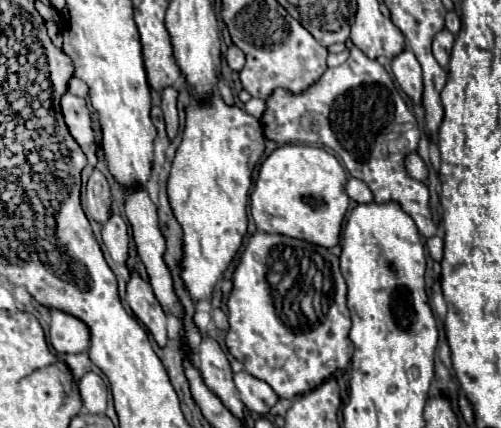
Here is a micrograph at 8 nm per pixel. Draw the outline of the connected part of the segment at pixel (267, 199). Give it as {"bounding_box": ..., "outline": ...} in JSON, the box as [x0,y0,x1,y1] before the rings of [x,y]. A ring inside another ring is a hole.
{"bounding_box":[251,145,349,247],"outline":[[[285,145],[275,149],[261,165],[259,179],[255,183],[255,191],[251,193],[251,217],[259,231],[287,235],[293,239],[309,241],[321,247],[335,247],[341,235],[341,223],[345,219],[349,197],[345,193],[347,175],[335,155],[325,151],[323,147],[311,145]]]}

